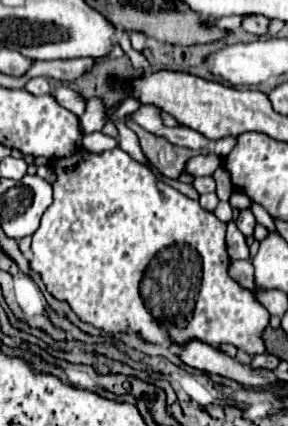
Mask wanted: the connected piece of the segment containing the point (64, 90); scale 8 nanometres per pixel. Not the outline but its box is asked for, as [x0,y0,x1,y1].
[50,85,84,115]

